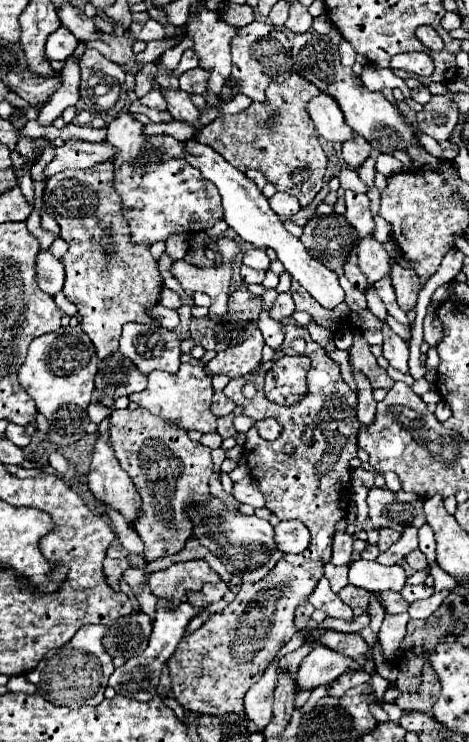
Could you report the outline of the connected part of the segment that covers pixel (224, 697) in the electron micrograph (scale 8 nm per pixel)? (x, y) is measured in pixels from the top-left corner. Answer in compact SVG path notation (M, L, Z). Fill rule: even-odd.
M283 324L283 332L285 340L282 346L275 348L274 358L262 362L261 370L255 374L229 380L223 394L241 406L245 416L253 420L275 418L281 424L283 432L275 442L263 440L257 434L257 428L251 428L243 450L251 476L259 482L259 490L265 496L265 506L279 520L301 520L311 532L311 544L299 556L285 556L279 560L263 580L255 584L243 582L231 604L209 616L199 630L183 636L175 654L169 658L171 688L175 700L193 714L223 716L227 712L237 712L239 716L245 716L243 698L263 676L277 650L297 632L293 624L295 608L315 590L323 576L323 566L331 560L333 526L345 518L353 496L349 462L357 456L357 394L341 378L339 364L321 344L311 340L305 326ZM293 338L305 338L308 342L305 356L311 360L311 366L307 372L307 394L293 406L279 406L265 398L263 378L275 360L285 355L296 355L291 348ZM243 382L253 382L257 386L255 398L243 398ZM285 444L293 444L295 452L285 454Z

